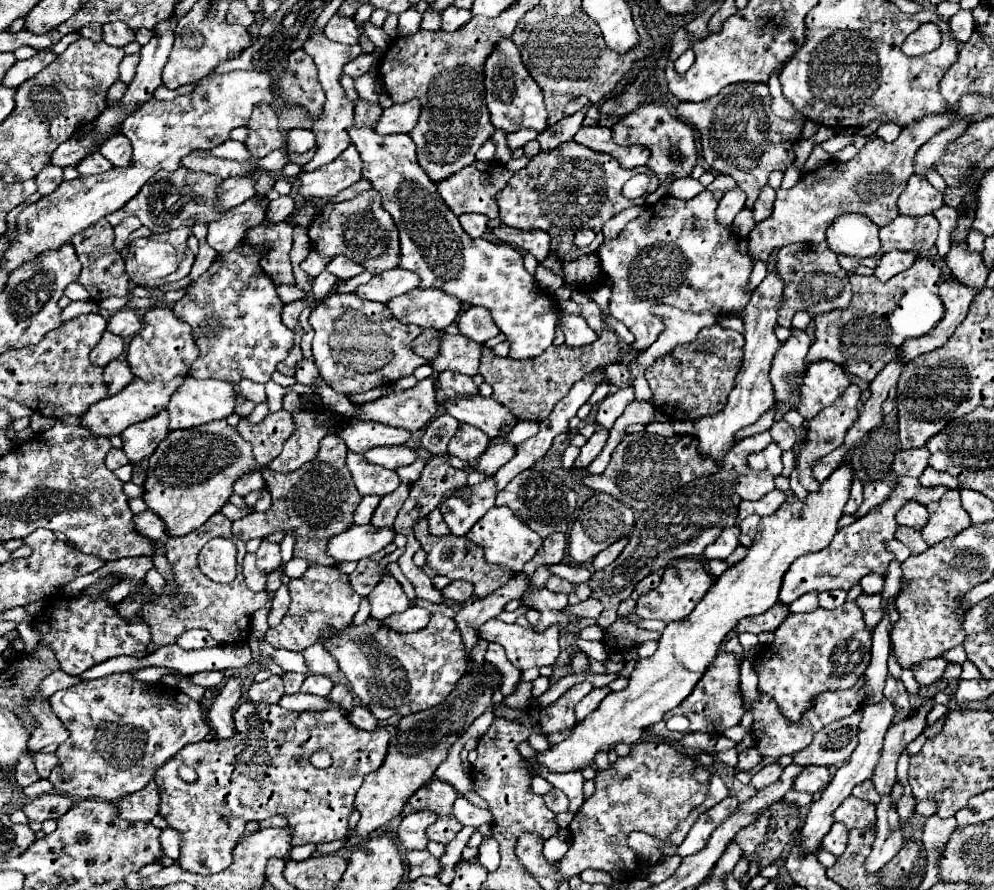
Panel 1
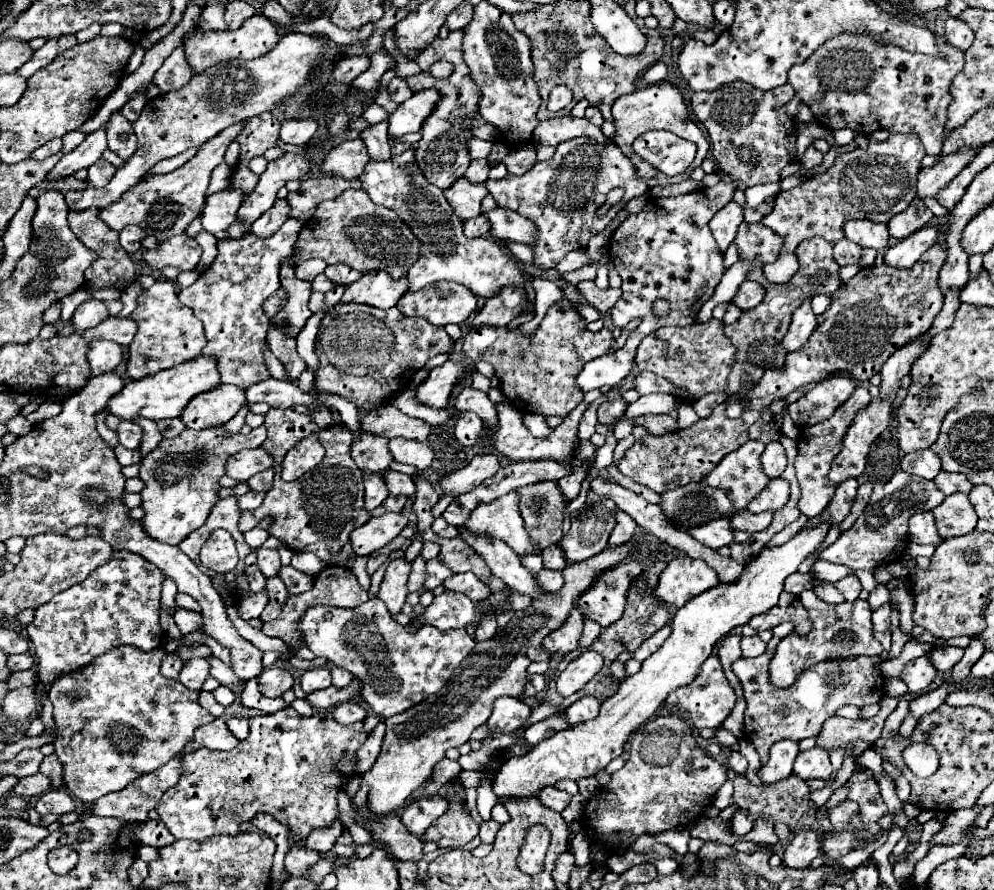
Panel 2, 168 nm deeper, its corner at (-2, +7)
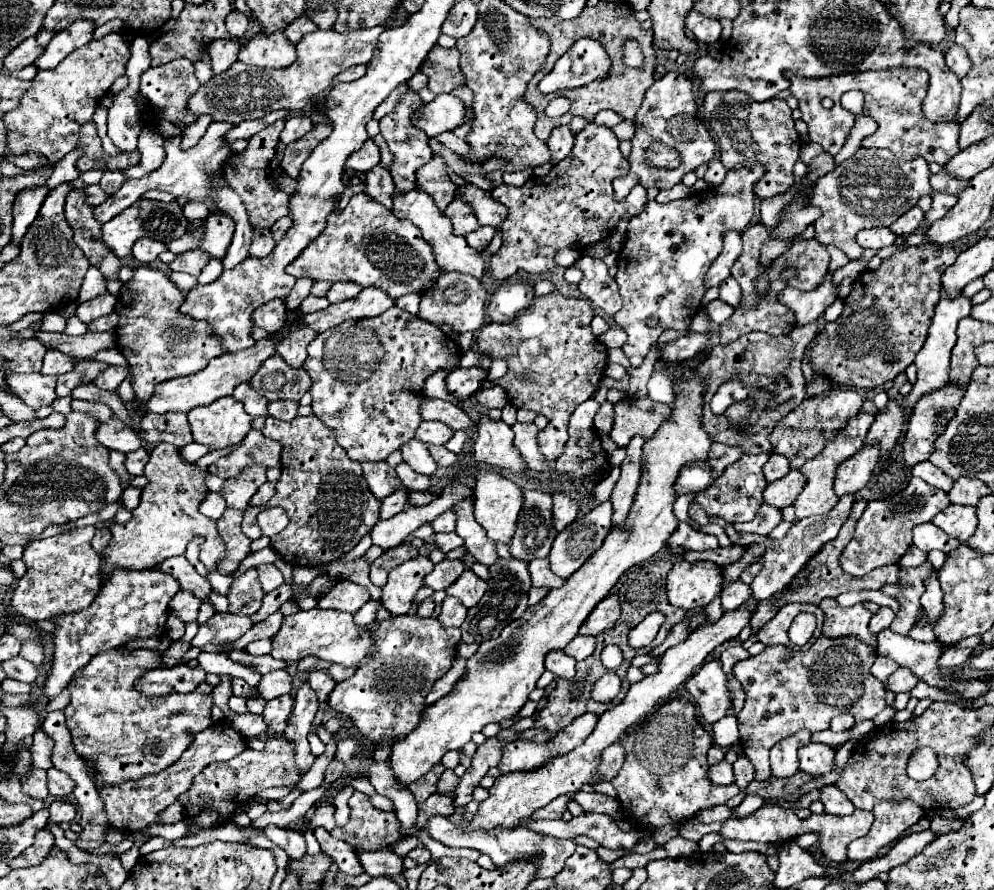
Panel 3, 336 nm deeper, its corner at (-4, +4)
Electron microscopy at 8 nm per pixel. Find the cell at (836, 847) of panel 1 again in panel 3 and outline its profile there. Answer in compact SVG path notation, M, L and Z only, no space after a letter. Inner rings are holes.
M825 786L821 788L821 794L819 794L823 806L825 806L825 812L827 814L833 814L833 816L847 816L855 810L855 806L843 796L843 792L839 792L839 788L835 786Z

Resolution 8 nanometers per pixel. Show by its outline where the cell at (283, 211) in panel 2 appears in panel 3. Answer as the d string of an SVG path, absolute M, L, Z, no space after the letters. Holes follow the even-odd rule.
M255 228L255 236L253 236L253 242L249 248L249 256L263 258L263 256L269 256L273 248L275 248L275 240L271 238L271 232Z

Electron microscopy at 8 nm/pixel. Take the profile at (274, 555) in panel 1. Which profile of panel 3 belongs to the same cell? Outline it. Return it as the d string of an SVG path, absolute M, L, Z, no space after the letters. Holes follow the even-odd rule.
M273 564L259 566L257 574L259 574L259 582L261 582L261 588L265 594L273 592L275 588L279 588L283 584L283 574Z

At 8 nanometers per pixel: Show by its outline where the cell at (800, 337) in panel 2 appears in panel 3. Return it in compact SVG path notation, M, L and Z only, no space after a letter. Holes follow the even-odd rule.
M831 272L825 276L823 284L819 284L819 288L815 290L801 292L787 286L785 290L779 292L779 302L789 306L795 312L797 324L815 322L825 312L825 308L833 304L835 298L837 298L837 290L835 290Z

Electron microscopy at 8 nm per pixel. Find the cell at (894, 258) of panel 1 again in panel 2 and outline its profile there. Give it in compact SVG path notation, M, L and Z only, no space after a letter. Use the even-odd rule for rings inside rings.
M931 225L919 233L913 233L913 237L907 237L905 241L897 241L885 251L885 263L895 269L909 269L935 243L937 233L939 227Z

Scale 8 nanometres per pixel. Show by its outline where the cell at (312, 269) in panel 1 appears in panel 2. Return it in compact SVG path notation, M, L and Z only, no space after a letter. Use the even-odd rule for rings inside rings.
M321 259L303 261L303 263L299 263L299 265L295 267L295 275L301 277L301 279L305 279L305 281L313 281L319 273L323 273L325 267L327 267L327 265L325 265L325 261L321 261Z

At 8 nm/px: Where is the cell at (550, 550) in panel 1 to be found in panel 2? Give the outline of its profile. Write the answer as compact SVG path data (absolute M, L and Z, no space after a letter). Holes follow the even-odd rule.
M549 545L549 547L541 553L541 557L543 557L545 567L549 567L549 569L565 569L565 567L567 567L565 555L561 553L561 547L559 547L559 545Z

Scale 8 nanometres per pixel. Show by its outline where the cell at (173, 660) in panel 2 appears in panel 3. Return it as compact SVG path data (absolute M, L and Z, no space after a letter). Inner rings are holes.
M173 642L171 644L171 648L167 650L167 652L163 652L163 664L165 666L175 666L175 664L179 664L181 662L181 658L185 656L185 652L191 648L191 644L189 642Z

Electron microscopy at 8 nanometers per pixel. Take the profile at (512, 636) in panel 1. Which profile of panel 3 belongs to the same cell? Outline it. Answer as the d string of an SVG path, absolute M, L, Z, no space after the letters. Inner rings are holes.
M447 596L443 606L441 606L441 614L437 620L441 622L441 626L447 626L447 628L449 626L461 626L465 620L465 614L467 614L467 608L459 600Z

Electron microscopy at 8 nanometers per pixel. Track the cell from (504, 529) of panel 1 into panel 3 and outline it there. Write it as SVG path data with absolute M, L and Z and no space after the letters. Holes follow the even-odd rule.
M479 472L477 486L475 486L475 520L485 528L487 536L495 542L509 544L515 534L515 522L523 506L523 492L521 488L511 482L509 478L497 472Z

